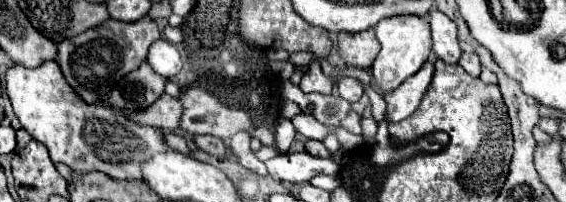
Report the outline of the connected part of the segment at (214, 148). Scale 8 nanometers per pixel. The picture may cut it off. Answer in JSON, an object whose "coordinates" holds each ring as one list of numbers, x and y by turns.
{"coordinates":[[197,135,195,137,195,145,203,151,207,151,209,155,215,155,215,157,225,157,227,155,227,147,221,139,217,137,211,137,211,135]]}

